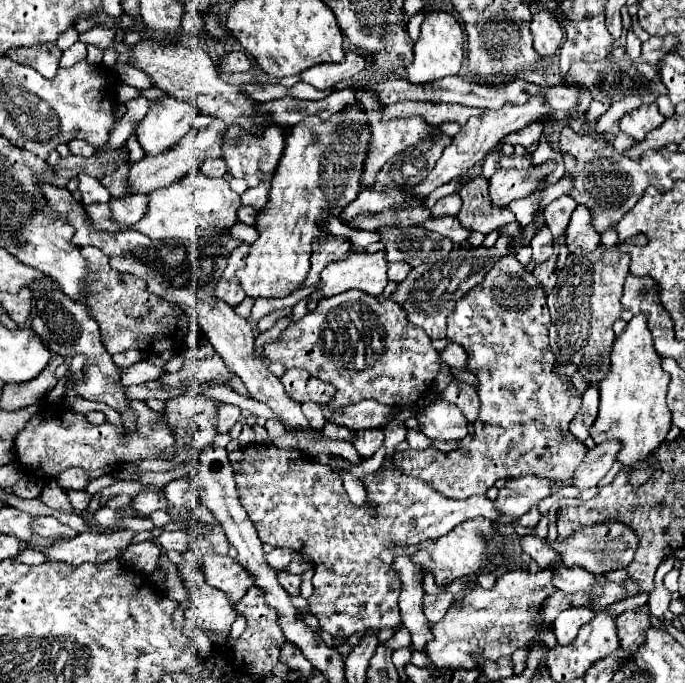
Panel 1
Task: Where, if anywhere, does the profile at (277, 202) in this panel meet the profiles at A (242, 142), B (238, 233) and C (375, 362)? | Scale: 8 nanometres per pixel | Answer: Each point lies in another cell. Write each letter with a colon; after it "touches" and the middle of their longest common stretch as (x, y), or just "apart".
A: touches (279, 159)
B: touches (257, 237)
C: apart

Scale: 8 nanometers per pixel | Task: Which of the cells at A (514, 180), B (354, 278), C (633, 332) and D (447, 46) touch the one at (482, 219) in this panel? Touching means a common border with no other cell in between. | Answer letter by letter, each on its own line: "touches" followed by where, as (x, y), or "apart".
A: touches (489, 199)
B: apart
C: apart
D: apart

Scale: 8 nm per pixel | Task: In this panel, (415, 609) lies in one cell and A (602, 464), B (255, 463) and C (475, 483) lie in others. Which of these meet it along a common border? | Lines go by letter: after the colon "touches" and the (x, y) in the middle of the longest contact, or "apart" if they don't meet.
A: apart
B: touches (399, 593)
C: apart

